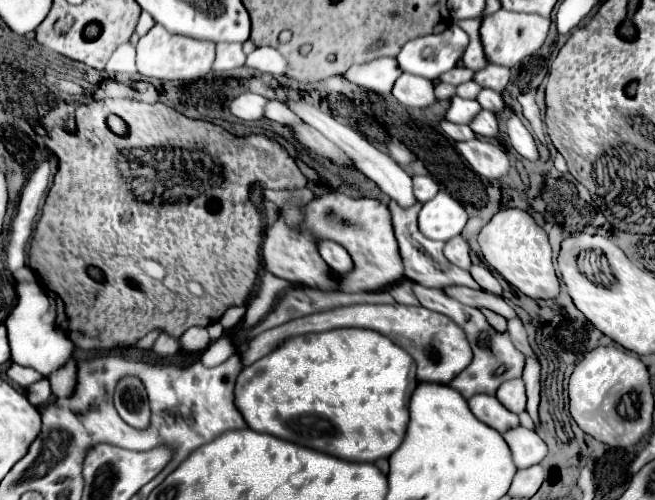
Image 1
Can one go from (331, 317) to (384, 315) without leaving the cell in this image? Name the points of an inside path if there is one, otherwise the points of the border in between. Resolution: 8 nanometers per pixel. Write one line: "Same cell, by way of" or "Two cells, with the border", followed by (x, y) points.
Same cell, by way of (358, 310)

